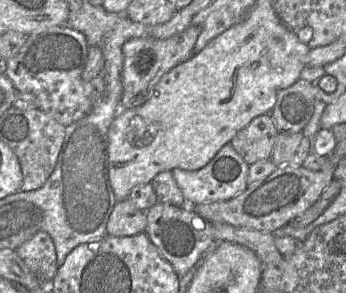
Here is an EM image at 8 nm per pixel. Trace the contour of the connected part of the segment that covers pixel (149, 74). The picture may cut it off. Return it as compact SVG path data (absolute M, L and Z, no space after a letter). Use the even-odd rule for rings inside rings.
M190 26L167 39L141 37L125 42L122 46L123 69L120 110L128 110L142 105L164 74L176 65L187 61L193 55L193 48L200 32L200 27Z

